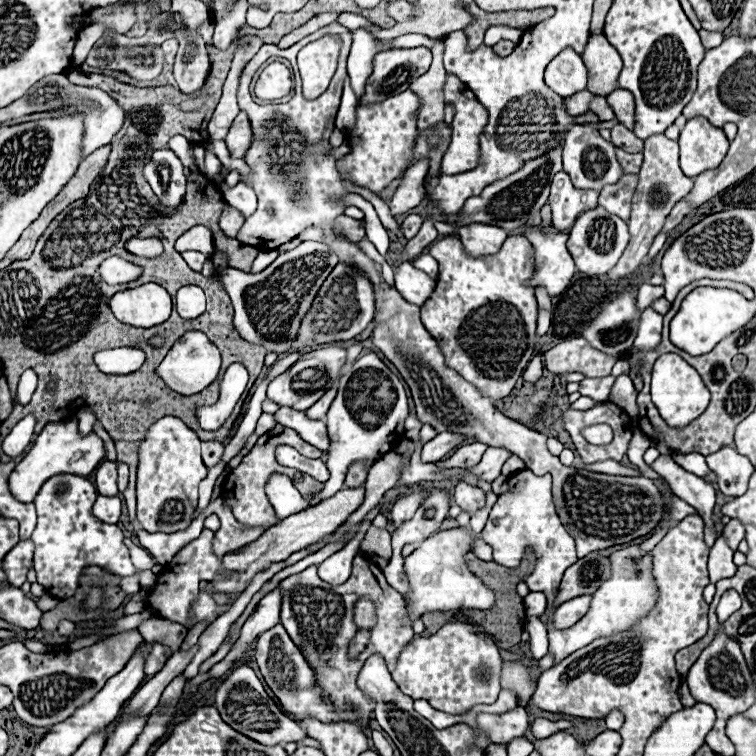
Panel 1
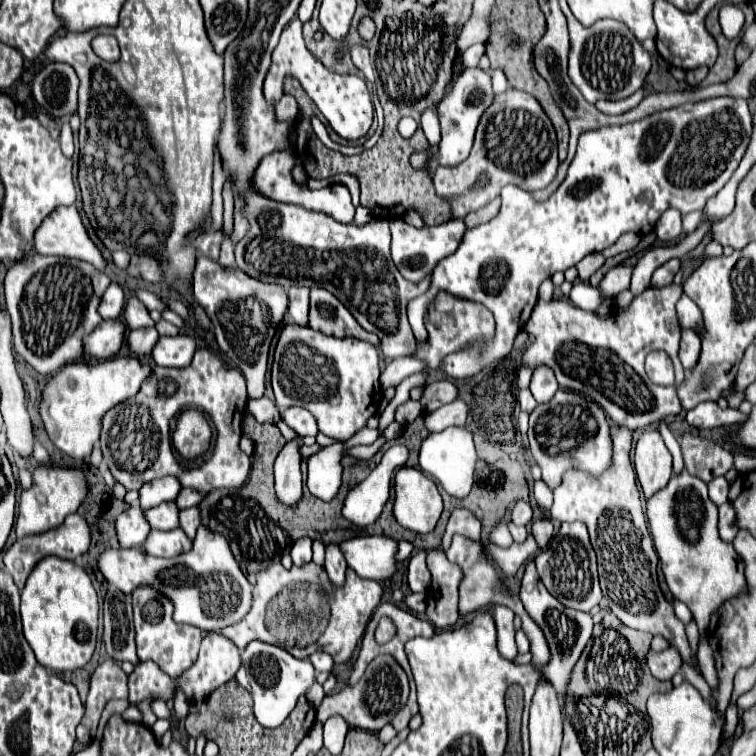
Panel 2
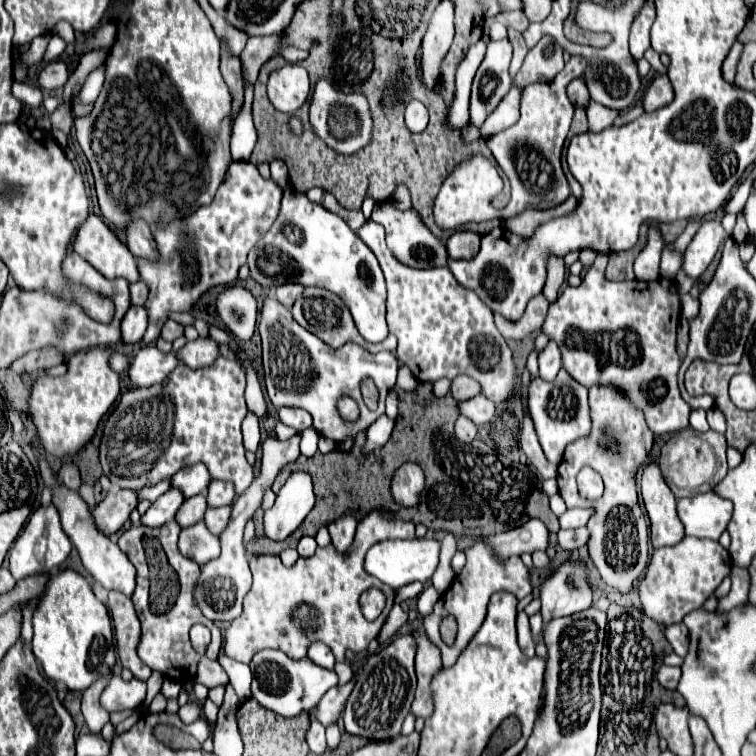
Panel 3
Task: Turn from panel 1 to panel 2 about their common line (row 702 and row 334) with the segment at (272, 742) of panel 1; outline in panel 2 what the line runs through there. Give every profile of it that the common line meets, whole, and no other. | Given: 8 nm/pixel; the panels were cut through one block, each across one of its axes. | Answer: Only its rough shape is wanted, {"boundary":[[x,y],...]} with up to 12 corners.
{"boundary":[[198,254],[194,296],[220,350],[264,396],[282,286]]}

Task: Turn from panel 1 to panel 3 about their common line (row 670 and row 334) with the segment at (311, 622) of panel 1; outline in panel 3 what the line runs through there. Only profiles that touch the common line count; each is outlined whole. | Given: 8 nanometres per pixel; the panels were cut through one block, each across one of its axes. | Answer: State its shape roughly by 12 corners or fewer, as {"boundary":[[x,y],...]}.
{"boundary":[[304,288],[292,306],[302,328],[332,348],[346,342],[372,354],[396,350],[390,334],[370,344],[336,294]]}

